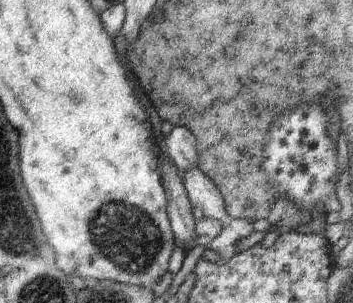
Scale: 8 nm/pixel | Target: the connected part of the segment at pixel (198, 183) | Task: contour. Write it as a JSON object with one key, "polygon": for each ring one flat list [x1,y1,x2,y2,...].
{"polygon":[[195,167,184,175,190,200,192,201,196,221,213,218,227,222,231,219,226,208,226,201,217,184]]}

